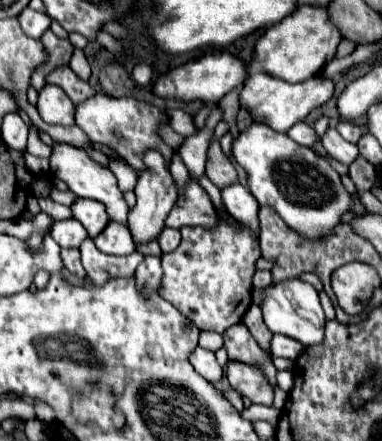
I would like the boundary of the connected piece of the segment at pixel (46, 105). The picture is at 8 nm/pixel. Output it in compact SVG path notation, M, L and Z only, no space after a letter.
M46 85L40 91L36 109L38 109L40 117L46 123L66 125L66 127L74 125L74 111L76 111L76 107L68 99L68 95L60 87L56 87L56 85Z

